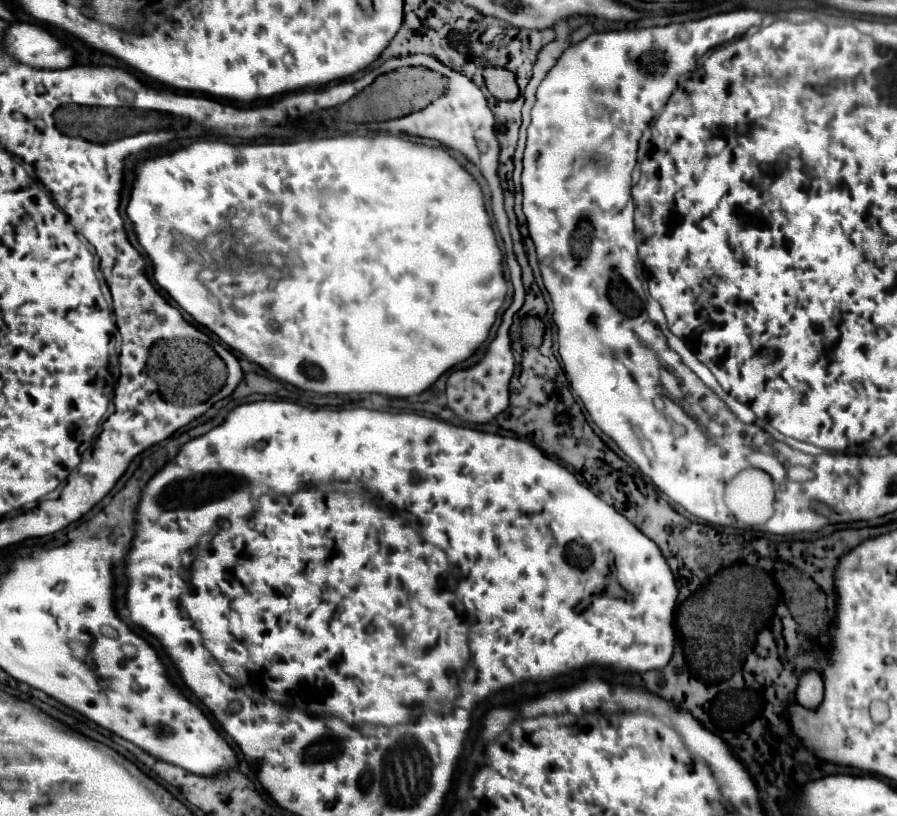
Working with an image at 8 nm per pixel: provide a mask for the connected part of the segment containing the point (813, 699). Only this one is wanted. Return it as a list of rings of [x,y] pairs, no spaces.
[[[804,670],[798,676],[798,688],[796,688],[796,700],[806,708],[818,708],[824,698],[824,682],[820,672]]]

